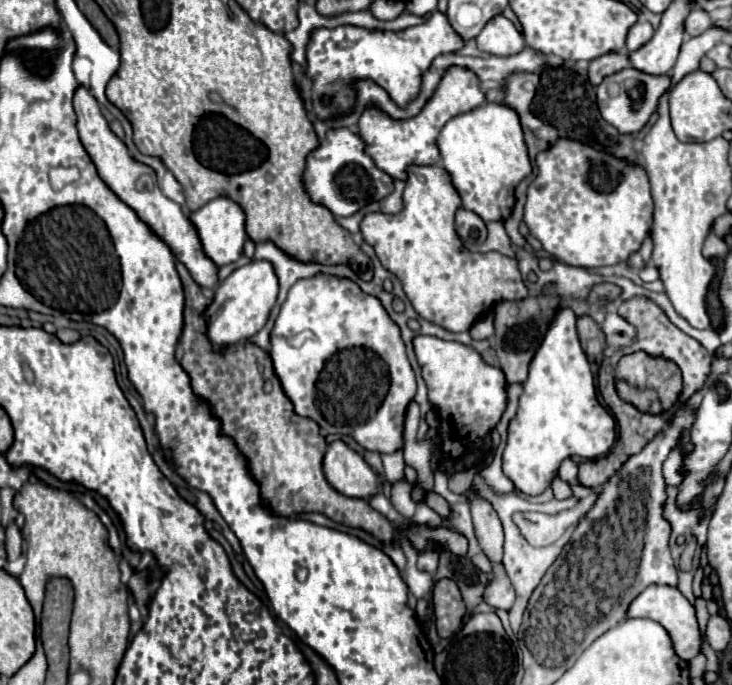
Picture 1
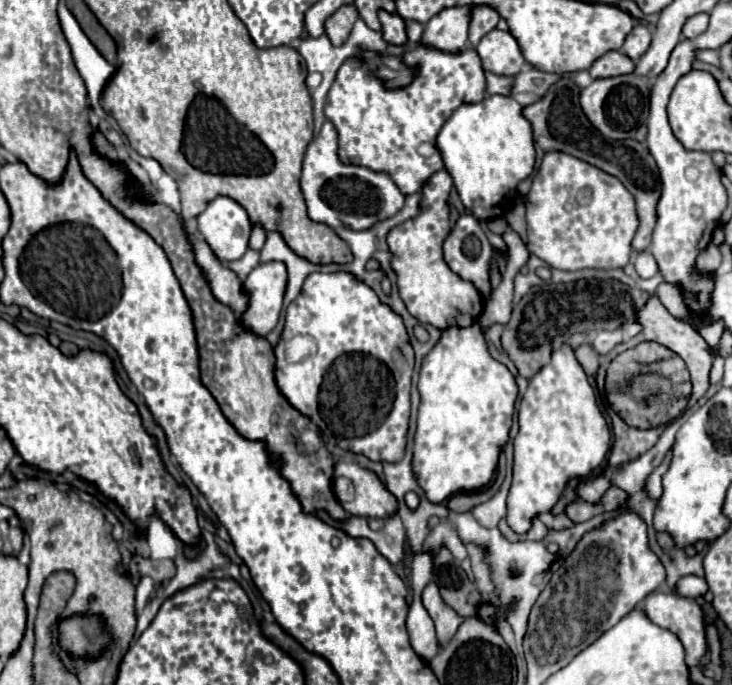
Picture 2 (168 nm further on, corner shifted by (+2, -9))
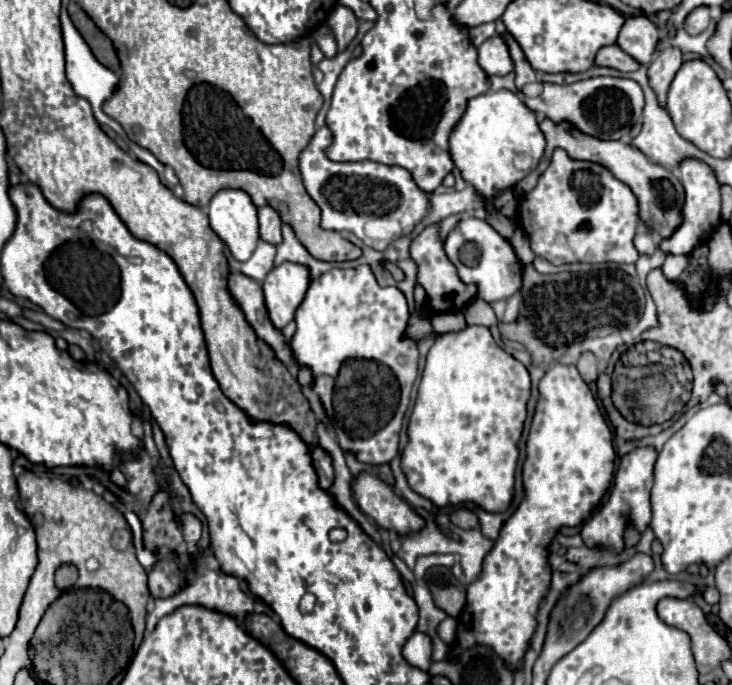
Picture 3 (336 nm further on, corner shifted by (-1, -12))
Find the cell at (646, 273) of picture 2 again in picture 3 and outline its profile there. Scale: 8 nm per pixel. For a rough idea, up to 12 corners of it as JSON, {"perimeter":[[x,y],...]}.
{"perimeter":[[639,226],[635,248],[639,254],[653,254],[657,244],[647,226]]}

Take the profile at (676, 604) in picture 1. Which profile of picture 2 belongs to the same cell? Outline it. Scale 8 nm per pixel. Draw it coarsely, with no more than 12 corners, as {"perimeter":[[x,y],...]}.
{"perimeter":[[654,591],[646,617],[672,631],[696,667],[706,651],[702,609],[678,593]]}

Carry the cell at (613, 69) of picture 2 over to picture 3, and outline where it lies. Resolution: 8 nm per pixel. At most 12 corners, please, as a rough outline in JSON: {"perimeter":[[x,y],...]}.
{"perimeter":[[617,44],[603,46],[595,58],[597,66],[619,72],[635,72],[639,62]]}

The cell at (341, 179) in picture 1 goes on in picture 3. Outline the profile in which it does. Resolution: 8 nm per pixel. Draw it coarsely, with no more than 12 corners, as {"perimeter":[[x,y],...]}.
{"perimeter":[[321,126],[299,154],[325,230],[385,250],[429,214],[405,168],[333,162]]}

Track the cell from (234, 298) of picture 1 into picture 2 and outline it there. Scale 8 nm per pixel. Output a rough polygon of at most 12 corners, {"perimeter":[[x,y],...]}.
{"perimeter":[[260,263],[242,283],[240,325],[266,337],[278,323],[286,269]]}

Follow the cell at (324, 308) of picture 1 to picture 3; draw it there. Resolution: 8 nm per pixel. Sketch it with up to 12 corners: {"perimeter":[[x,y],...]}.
{"perimeter":[[315,278],[289,342],[341,448],[399,454],[417,376],[403,292]]}

